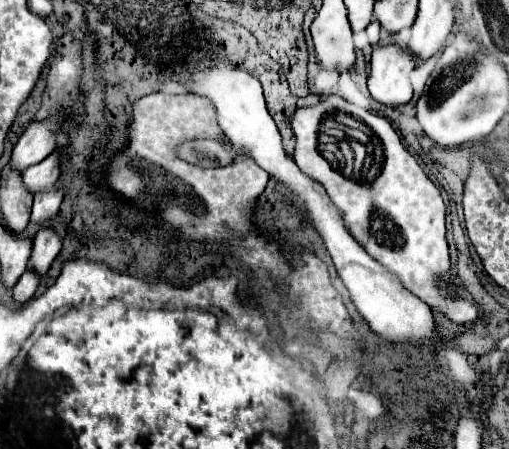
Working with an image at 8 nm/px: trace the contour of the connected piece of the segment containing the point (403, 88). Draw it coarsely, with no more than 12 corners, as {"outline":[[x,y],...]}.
{"outline":[[398,45],[376,47],[368,89],[384,105],[412,99],[416,57]]}

